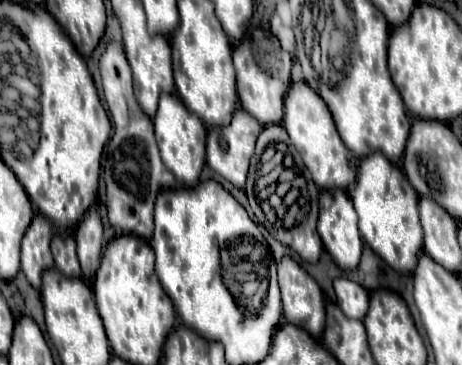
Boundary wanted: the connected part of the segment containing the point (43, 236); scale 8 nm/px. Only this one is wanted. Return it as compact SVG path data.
M35 215L33 223L29 225L23 245L21 245L21 269L31 281L33 287L39 289L41 273L53 267L53 255L49 249L53 237L53 225L43 215Z

